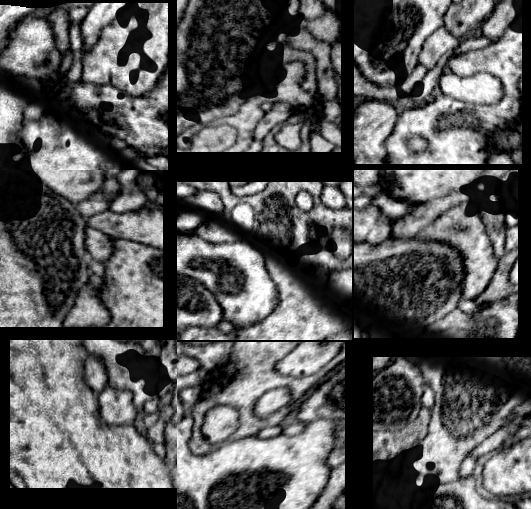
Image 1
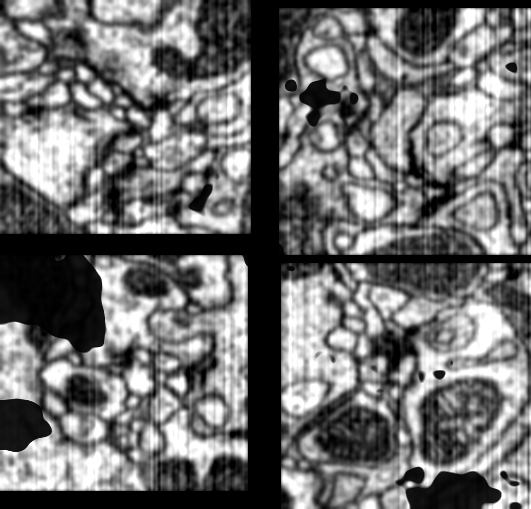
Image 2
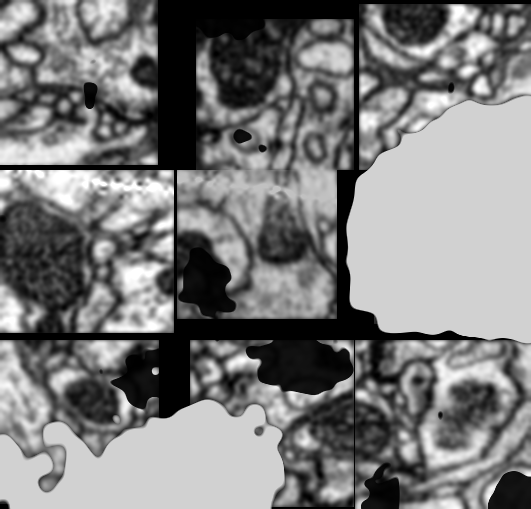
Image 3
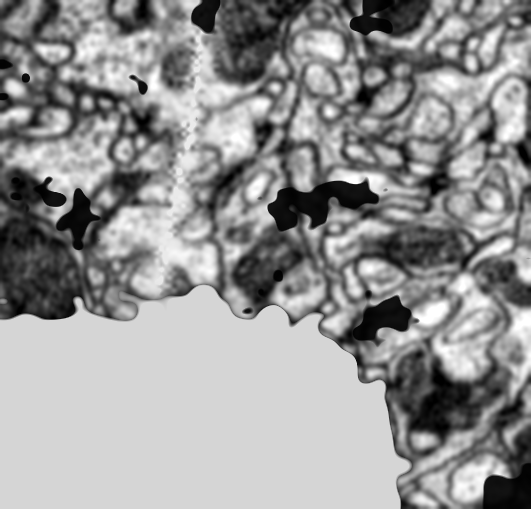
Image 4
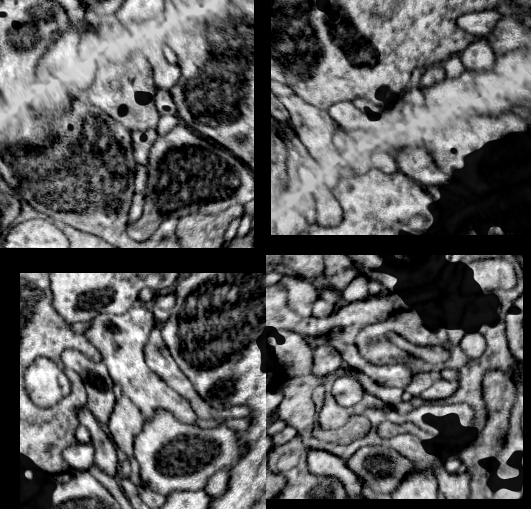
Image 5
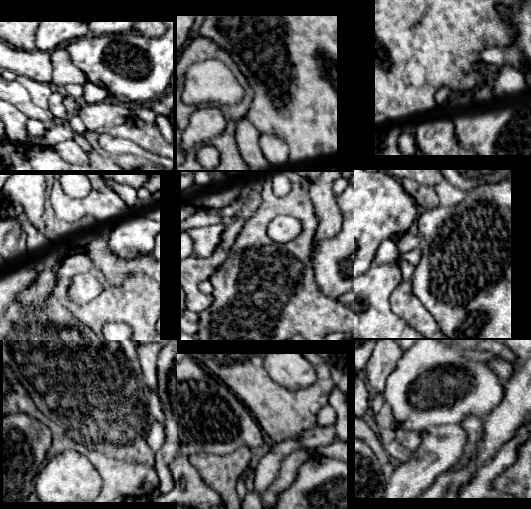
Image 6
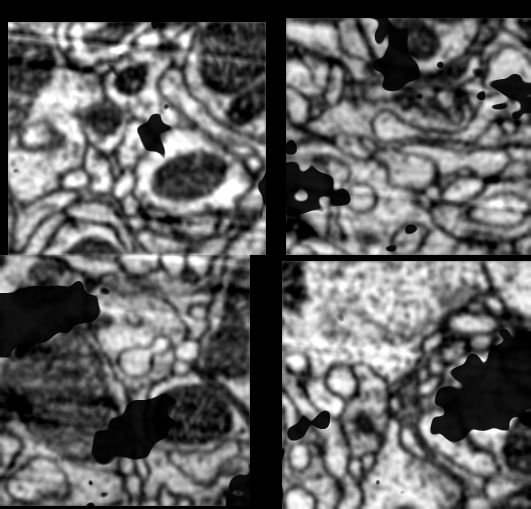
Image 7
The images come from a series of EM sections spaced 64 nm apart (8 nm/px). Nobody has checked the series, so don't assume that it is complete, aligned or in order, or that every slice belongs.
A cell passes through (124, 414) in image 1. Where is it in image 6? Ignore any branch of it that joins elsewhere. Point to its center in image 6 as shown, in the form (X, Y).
(440, 447)

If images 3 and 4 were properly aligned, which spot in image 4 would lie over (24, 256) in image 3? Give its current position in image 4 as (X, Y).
(32, 281)

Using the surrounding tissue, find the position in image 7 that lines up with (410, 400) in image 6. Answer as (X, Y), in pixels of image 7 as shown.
(156, 186)

